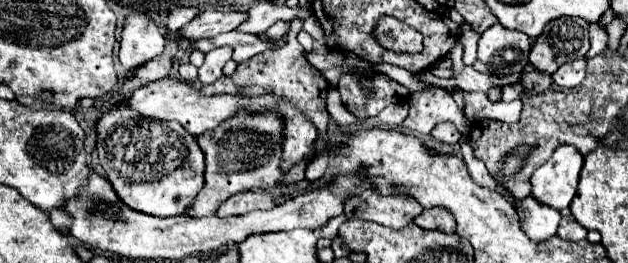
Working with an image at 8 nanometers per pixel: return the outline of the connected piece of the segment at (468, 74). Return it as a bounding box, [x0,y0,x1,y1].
[416,67,522,93]

